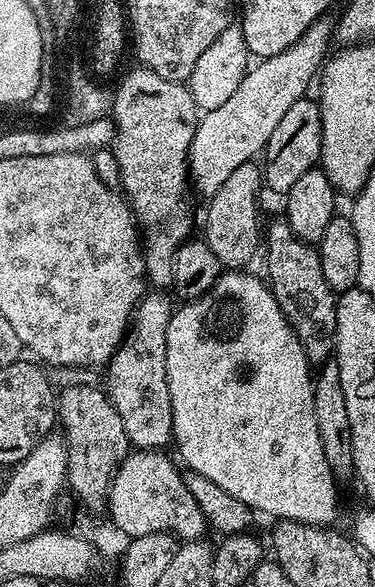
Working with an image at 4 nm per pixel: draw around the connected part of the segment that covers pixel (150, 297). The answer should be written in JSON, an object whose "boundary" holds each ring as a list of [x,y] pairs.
{"boundary":[[[153,289],[137,304],[125,339],[104,368],[103,390],[123,417],[123,429],[137,449],[165,449],[173,438],[171,393],[167,389],[167,325],[175,303],[165,295],[164,290]]]}

